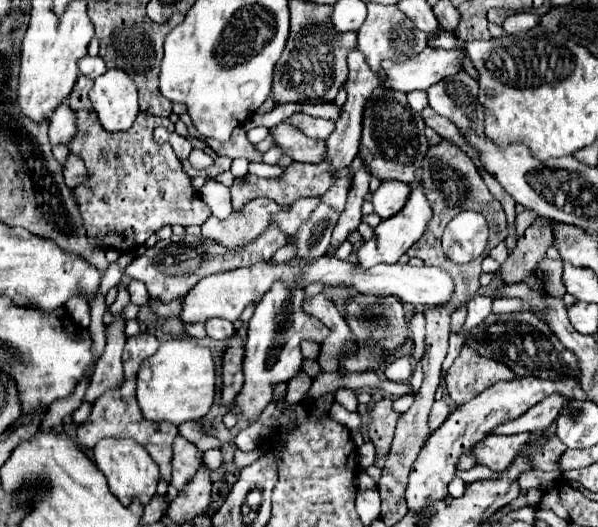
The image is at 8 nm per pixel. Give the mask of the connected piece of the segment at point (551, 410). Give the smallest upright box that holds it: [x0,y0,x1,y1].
[493,394,565,434]

